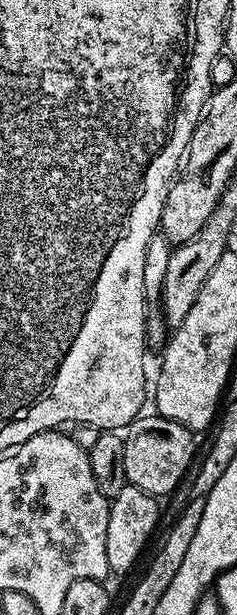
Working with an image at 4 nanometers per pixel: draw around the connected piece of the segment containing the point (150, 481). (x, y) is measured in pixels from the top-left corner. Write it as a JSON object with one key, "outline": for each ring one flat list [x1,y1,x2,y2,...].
{"outline":[[155,413,141,414,123,432,122,465,125,480,153,497,168,495,184,479,192,463,193,432,178,421,170,421]]}

